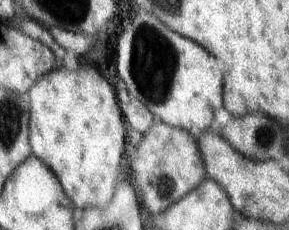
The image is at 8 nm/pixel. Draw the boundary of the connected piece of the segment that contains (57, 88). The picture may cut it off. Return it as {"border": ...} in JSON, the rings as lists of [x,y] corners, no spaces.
{"border":[[[63,65],[40,76],[27,92],[32,155],[56,174],[76,207],[103,208],[122,176],[122,156],[130,151],[115,87],[90,65],[76,70]]]}

